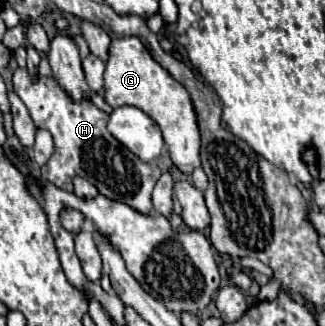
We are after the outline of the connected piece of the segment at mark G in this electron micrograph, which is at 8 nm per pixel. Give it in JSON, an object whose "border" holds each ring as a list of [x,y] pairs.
{"border":[[[138,37],[112,39],[104,71],[104,99],[114,109],[122,105],[134,105],[142,109],[160,127],[170,157],[180,171],[190,175],[196,167],[200,167],[200,131],[190,95],[180,83],[170,79],[168,71],[162,71],[162,67],[154,63],[152,55]]]}

